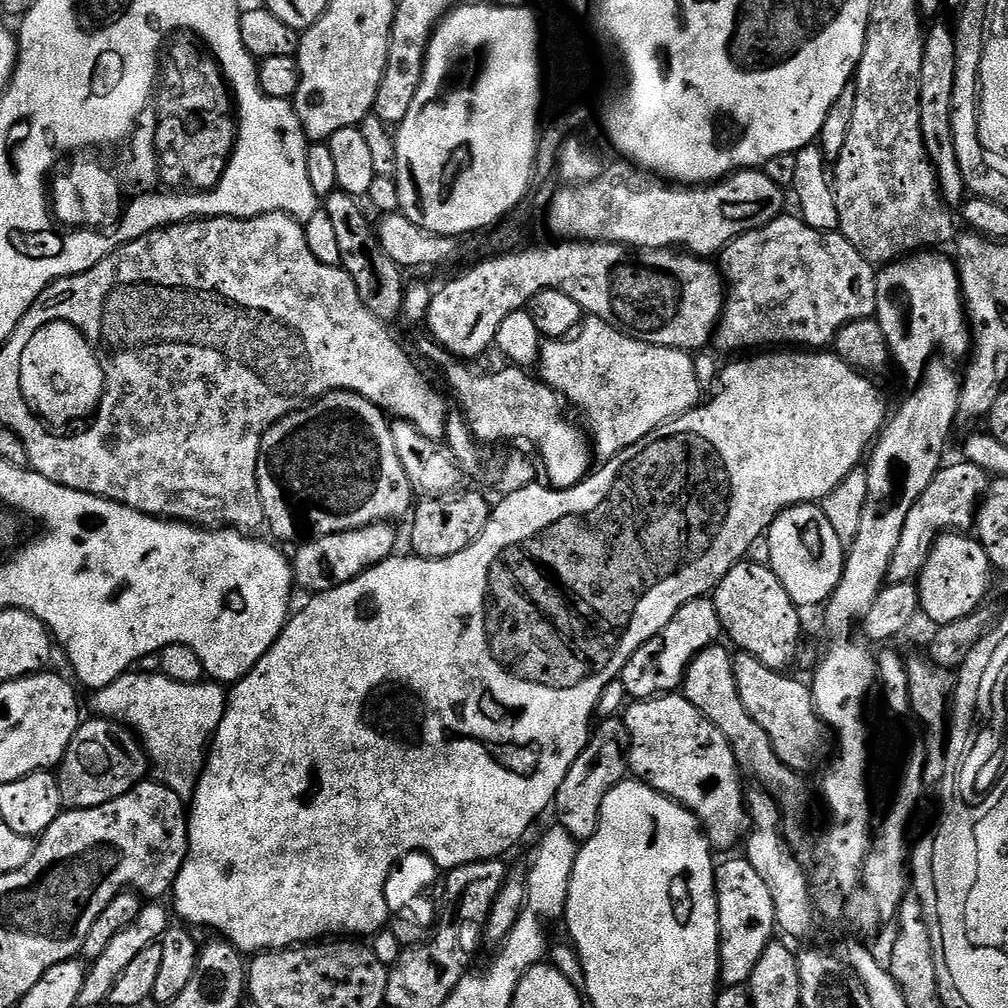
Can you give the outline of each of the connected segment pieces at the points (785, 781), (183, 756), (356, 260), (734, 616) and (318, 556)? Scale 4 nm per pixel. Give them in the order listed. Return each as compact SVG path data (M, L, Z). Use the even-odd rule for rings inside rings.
M723 643L711 644L702 650L690 662L684 683L682 694L701 714L714 725L730 742L730 746L736 755L736 763L740 765L745 773L748 772L756 780L761 780L763 787L780 805L782 827L787 839L796 842L796 839L804 832L804 819L808 816L808 788L797 769L786 766L782 758L774 750L766 730L750 718L746 706L742 706L742 698L738 694L738 682L734 678L734 656L723 648Z
M129 670L123 676L119 676L110 686L99 689L92 700L92 708L97 717L117 721L132 729L151 761L160 772L164 772L163 779L168 787L174 790L174 794L181 796L184 801L191 801L196 792L196 784L200 780L200 769L206 759L206 749L210 744L210 737L222 722L226 692L219 683L201 682L187 684L186 682L174 682L170 677L159 671L136 672Z
M335 190L331 195L325 198L324 211L333 219L333 227L334 230L337 231L338 246L341 247L342 255L340 259L341 267L354 278L362 304L366 306L375 317L384 323L390 324L393 323L392 320L394 318L396 320L402 313L403 296L406 285L405 279L402 280L404 274L394 260L389 258L384 252L384 249L380 245L379 235L373 223L371 226L359 204L361 203L347 192Z
M748 563L735 564L720 579L720 584L714 590L721 629L726 633L726 636L729 636L740 647L739 651L741 653L758 658L758 662L762 662L768 668L787 669L787 664L794 663L796 655L800 652L801 609L790 598L790 594L786 594L786 586L782 586L782 582L778 582L778 578L772 573L772 569L767 563Z
M381 522L355 528L349 532L339 532L338 534L326 534L325 536L314 536L305 539L305 544L296 552L296 557L291 557L292 574L297 585L300 584L308 591L308 594L319 594L337 588L339 584L350 582L355 576L360 576L367 568L372 568L376 564L381 564L389 556L397 551L396 532L391 523Z

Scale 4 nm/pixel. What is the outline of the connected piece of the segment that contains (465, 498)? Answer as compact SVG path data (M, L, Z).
M463 492L424 498L415 505L410 516L411 555L421 556L423 560L450 558L454 554L462 554L462 550L474 543L482 534L482 530L486 530L486 522L492 517L493 505L488 504L487 498L480 492Z

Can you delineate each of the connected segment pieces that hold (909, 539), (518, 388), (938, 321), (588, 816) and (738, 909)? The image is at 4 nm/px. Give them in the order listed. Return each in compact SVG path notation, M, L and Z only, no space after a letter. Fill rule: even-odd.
M967 462L959 463L945 463L930 482L930 486L922 490L922 498L914 502L910 514L906 514L906 526L902 526L902 538L890 562L888 584L906 584L915 581L924 568L928 549L936 541L939 533L968 530L975 525L976 510L984 497L984 491L988 488L990 477L978 466Z
M452 362L448 368L448 384L456 395L459 411L463 412L472 434L477 441L483 440L529 440L540 451L544 459L544 468L548 471L547 483L553 488L573 488L589 475L588 452L590 456L590 440L583 431L579 432L556 407L562 404L561 397L553 392L547 384L541 382L535 375L527 376L525 369L520 366L507 366L500 373L490 371L475 372L467 368L467 363Z
M921 250L892 263L876 273L876 315L882 334L886 334L888 350L912 382L924 375L928 361L940 347L945 357L967 357L970 352L970 329L966 319L964 298L960 290L960 274L951 259L936 250Z
M604 718L599 721L600 729L588 737L588 745L574 758L574 766L562 778L558 794L554 801L555 823L565 828L577 842L589 840L596 833L602 802L614 786L618 786L626 776L626 744L622 739L622 724L616 718Z
M746 858L740 860L724 860L715 865L717 881L744 880L744 888L724 888L718 892L718 903L722 913L722 931L720 933L720 979L723 987L729 988L738 984L747 985L749 978L754 974L754 966L758 964L758 958L762 956L762 950L766 950L768 944L773 943L777 935L776 915L774 914L774 898L770 898L770 889L766 882L758 875L758 870L750 866Z

